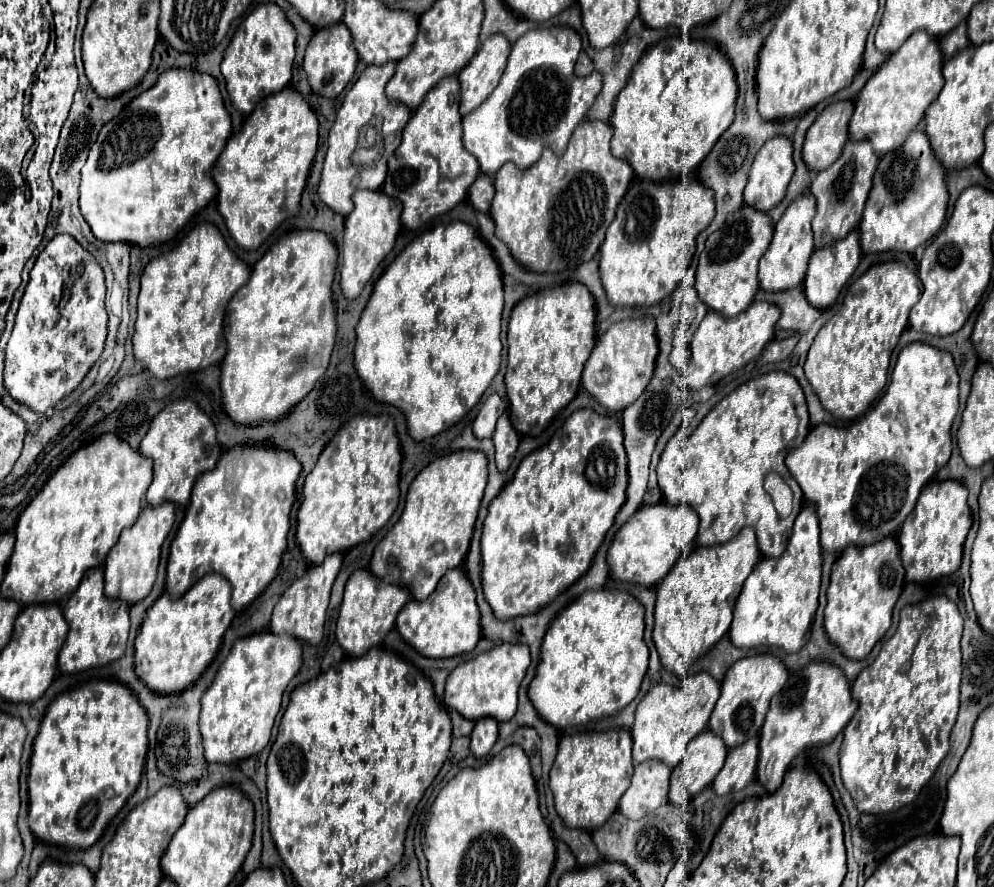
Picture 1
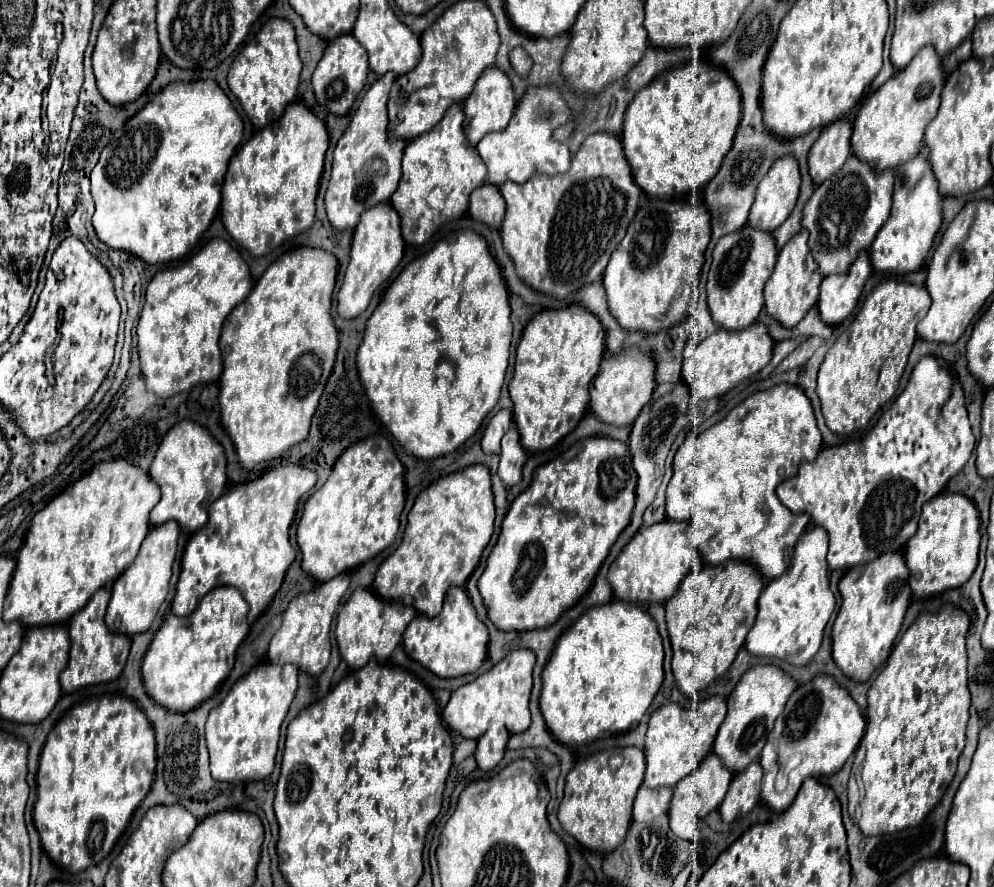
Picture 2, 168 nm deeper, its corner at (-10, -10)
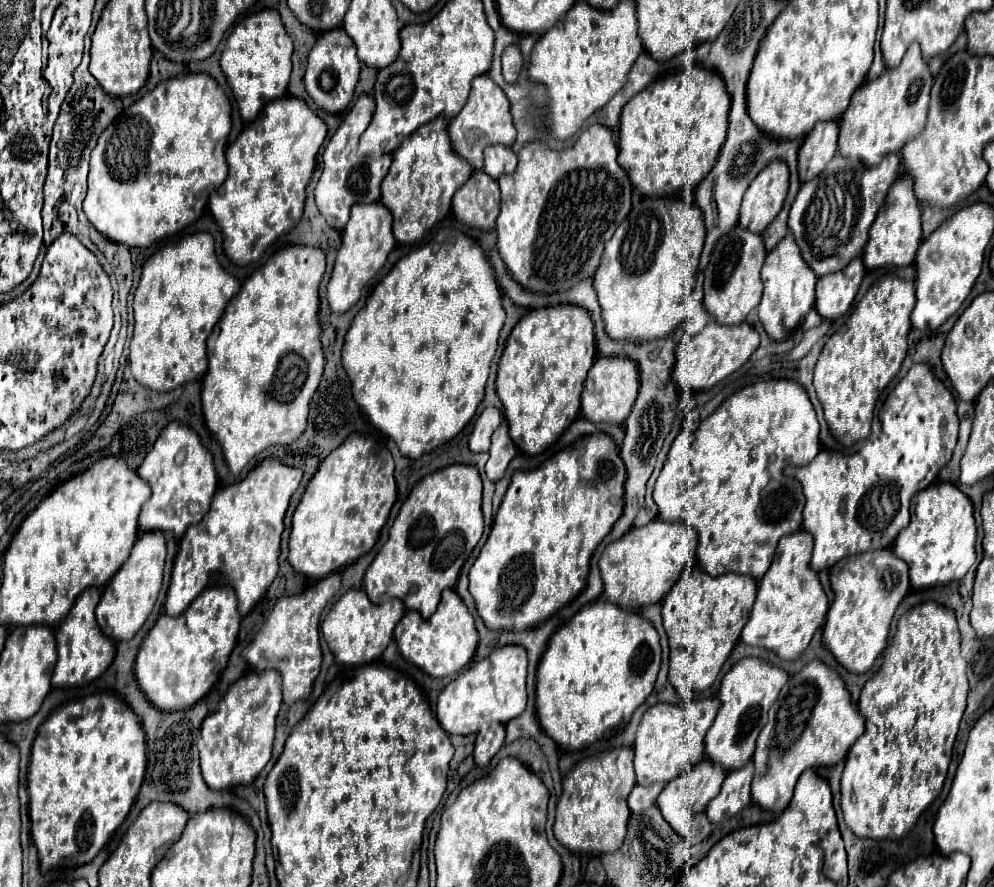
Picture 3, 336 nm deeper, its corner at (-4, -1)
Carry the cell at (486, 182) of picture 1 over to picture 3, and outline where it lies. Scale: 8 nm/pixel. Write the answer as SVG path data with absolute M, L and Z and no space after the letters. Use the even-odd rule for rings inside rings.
M473 172L457 190L451 206L455 218L471 228L491 230L499 216L499 184L485 172Z

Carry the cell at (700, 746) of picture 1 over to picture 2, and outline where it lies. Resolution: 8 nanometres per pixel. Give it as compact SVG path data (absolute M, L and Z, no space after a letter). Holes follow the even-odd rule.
M711 753L711 755L707 755L707 759L703 759L703 763L699 763L699 767L691 775L687 775L683 781L679 781L675 785L675 795L673 795L671 809L669 809L669 823L671 823L673 833L683 839L697 841L699 839L697 819L705 817L707 813L711 813L713 809L719 807L719 803L723 801L723 795L727 793L731 779L733 779L733 773L723 765L719 755Z

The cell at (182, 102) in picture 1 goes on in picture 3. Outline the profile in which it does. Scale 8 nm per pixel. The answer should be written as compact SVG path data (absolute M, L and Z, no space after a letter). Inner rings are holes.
M181 74L163 80L119 114L101 134L91 154L89 188L83 200L83 212L89 222L109 240L147 248L157 240L171 236L197 218L201 218L209 194L227 178L225 148L231 132L231 104L209 74Z

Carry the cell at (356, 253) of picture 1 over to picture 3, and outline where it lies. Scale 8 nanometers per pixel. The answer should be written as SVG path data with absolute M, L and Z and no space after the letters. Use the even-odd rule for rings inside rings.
M381 202L353 206L347 228L343 230L341 248L337 252L337 258L335 258L331 278L327 282L327 300L329 300L329 308L331 308L333 314L347 312L359 300L363 286L385 264L389 252L395 246L391 224L393 224L393 218L391 218L389 210L385 210L385 206Z

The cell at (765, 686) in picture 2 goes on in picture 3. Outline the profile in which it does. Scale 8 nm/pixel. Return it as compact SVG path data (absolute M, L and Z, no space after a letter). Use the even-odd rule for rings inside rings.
M743 658L723 676L717 694L721 702L719 714L705 738L707 742L705 750L713 762L721 762L721 766L725 766L725 770L729 772L745 766L745 762L751 760L755 750L755 740L761 728L765 726L767 712L775 702L775 698L779 696L781 688L787 684L787 680L789 674L785 670L771 666L759 658Z

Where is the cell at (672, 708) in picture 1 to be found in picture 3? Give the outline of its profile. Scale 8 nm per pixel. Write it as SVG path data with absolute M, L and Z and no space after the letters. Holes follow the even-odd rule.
M717 698L695 700L687 706L675 704L655 704L645 714L637 728L637 736L633 742L635 752L635 772L637 784L649 786L653 782L669 782L679 774L687 772L691 766L705 758L705 734L711 728L719 710Z

